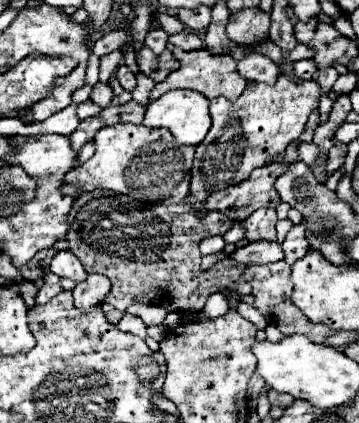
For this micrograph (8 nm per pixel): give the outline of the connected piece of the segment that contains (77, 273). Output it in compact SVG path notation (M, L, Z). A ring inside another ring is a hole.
M60 250L56 252L56 256L52 258L52 266L50 270L56 274L56 276L64 276L64 278L70 278L74 282L80 282L84 280L88 274L86 270L82 268L80 260L70 252L70 250Z

